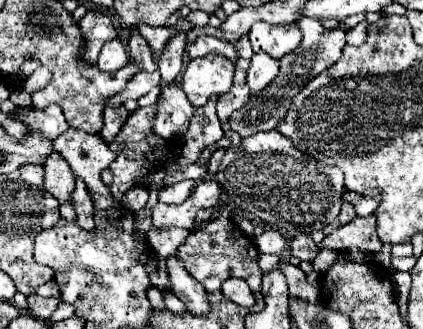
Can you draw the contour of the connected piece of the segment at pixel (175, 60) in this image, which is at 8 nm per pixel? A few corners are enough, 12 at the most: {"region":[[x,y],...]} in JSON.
{"region":[[186,34],[172,36],[160,58],[162,84],[172,86],[182,72]]}

